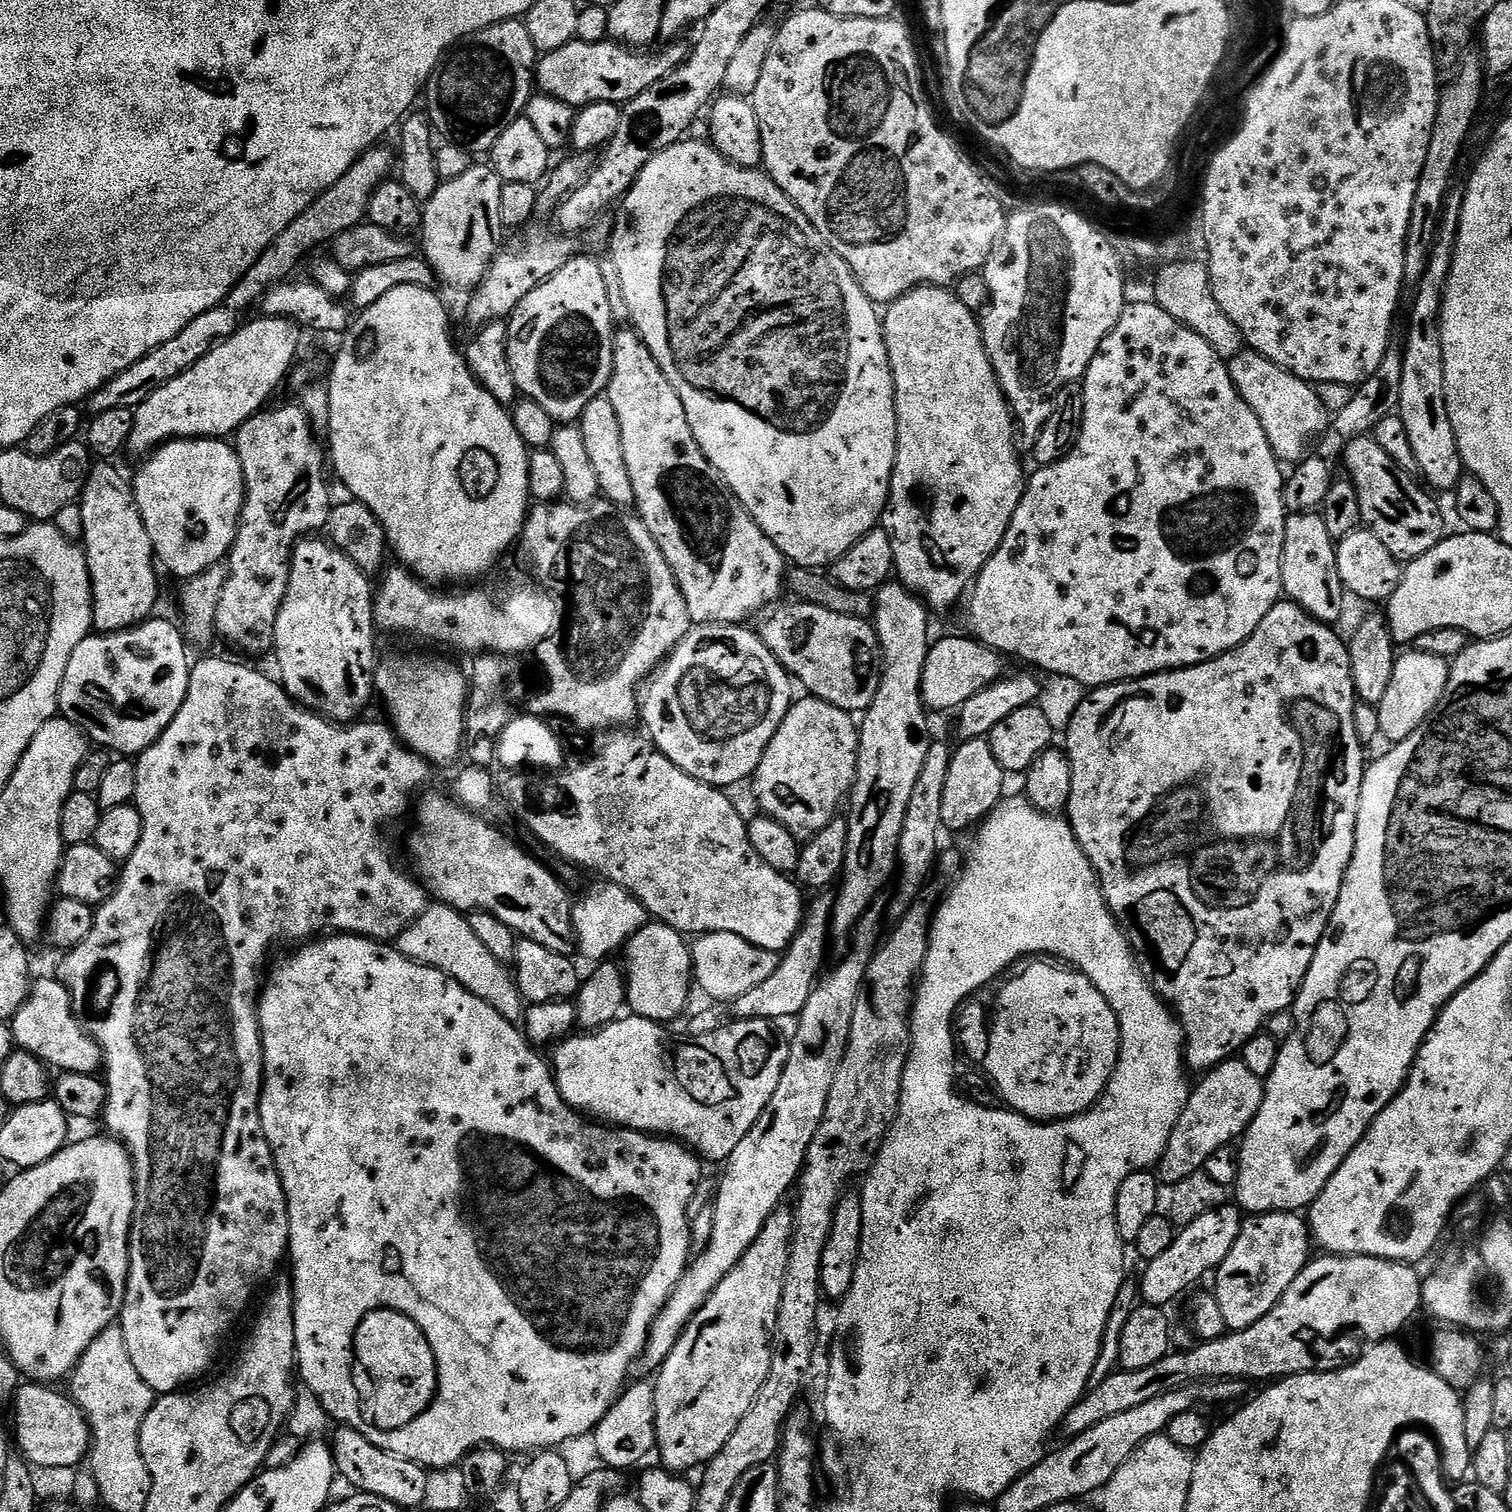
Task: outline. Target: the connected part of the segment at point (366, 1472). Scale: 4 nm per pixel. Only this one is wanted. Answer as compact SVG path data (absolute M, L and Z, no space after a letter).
M357 1435L356 1444L335 1445L334 1459L337 1473L354 1485L355 1491L374 1494L376 1497L393 1501L402 1510L419 1508L425 1503L426 1482L429 1473L427 1469L412 1460L402 1459L400 1456L391 1455L376 1447L365 1438Z

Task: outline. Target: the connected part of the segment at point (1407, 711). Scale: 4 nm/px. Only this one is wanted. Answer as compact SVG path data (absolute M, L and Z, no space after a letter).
M1415 650L1401 651L1396 657L1394 674L1390 678L1390 687L1387 688L1385 696L1382 697L1382 702L1376 708L1378 722L1380 723L1380 732L1392 739L1394 744L1400 744L1406 738L1410 738L1410 734L1414 734L1419 730L1429 717L1435 713L1448 685L1449 671L1449 661L1438 658L1434 654L1426 654L1425 652Z

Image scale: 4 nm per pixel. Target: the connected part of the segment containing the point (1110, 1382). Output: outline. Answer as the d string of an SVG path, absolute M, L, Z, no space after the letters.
M1320 1254L1320 1257L1318 1256L1309 1259L1307 1266L1302 1270L1302 1274L1298 1274L1298 1278L1294 1278L1294 1282L1290 1282L1290 1290L1286 1290L1286 1294L1282 1294L1282 1298L1276 1303L1274 1310L1270 1310L1270 1314L1266 1314L1258 1322L1254 1322L1254 1326L1250 1326L1241 1332L1228 1332L1217 1340L1206 1340L1197 1343L1197 1348L1192 1348L1189 1352L1173 1351L1166 1358L1162 1358L1162 1362L1154 1362L1154 1366L1146 1366L1146 1370L1117 1370L1113 1372L1111 1376L1085 1392L1082 1399L1072 1407L1072 1411L1068 1413L1068 1417L1063 1422L1063 1431L1068 1431L1067 1435L1072 1438L1081 1436L1086 1430L1098 1426L1098 1422L1106 1422L1106 1418L1114 1418L1114 1414L1126 1414L1126 1410L1134 1410L1136 1406L1142 1406L1144 1402L1150 1402L1150 1398L1158 1398L1167 1392L1187 1388L1197 1382L1206 1380L1242 1380L1245 1382L1264 1380L1263 1382L1275 1382L1285 1376L1301 1376L1304 1372L1336 1372L1340 1368L1345 1368L1347 1364L1352 1364L1360 1359L1373 1344L1382 1344L1386 1340L1393 1339L1397 1335L1395 1332L1402 1331L1411 1322L1412 1315L1418 1310L1421 1311L1422 1276L1416 1273L1417 1269L1413 1265L1398 1260L1374 1258L1373 1256L1338 1256L1335 1254Z

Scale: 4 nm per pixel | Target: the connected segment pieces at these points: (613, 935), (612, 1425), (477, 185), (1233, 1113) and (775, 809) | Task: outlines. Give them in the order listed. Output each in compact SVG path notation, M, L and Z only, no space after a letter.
M605 880L590 887L582 902L577 901L572 911L577 951L594 964L605 961L614 950L619 951L638 929L649 923L650 917L639 899L624 888Z
M629 1383L619 1400L605 1413L594 1433L599 1463L609 1468L625 1470L635 1464L643 1465L648 1455L656 1452L656 1407L654 1388L651 1383Z
M473 163L466 174L458 174L458 178L443 181L439 190L423 205L422 255L436 272L436 279L441 285L479 289L498 255L496 231L502 228L500 207L505 183L495 168L484 164Z
M1243 1059L1224 1060L1205 1076L1208 1077L1197 1088L1195 1085L1191 1089L1188 1103L1185 1104L1176 1123L1176 1128L1170 1136L1170 1142L1160 1158L1158 1179L1161 1185L1171 1186L1182 1182L1182 1178L1190 1178L1195 1172L1201 1171L1207 1165L1208 1160L1215 1152L1223 1152L1229 1146L1235 1145L1251 1127L1262 1106L1265 1081L1258 1074L1254 1074L1254 1070L1250 1070L1250 1066L1246 1066Z
M803 699L793 703L778 726L751 784L763 815L782 822L798 838L811 838L833 823L840 799L852 791L860 757L860 729L853 713L830 706L830 702Z

